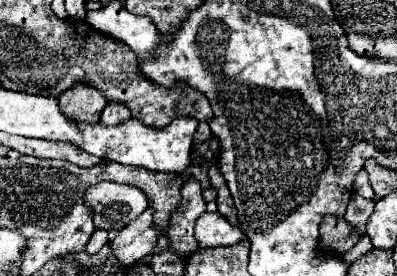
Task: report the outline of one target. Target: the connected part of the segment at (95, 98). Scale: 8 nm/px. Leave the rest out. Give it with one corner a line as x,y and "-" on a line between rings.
76,84
58,98
58,106
68,120
86,126
96,124
100,120
100,114
106,106
106,98
100,94
100,90
92,90
86,84

